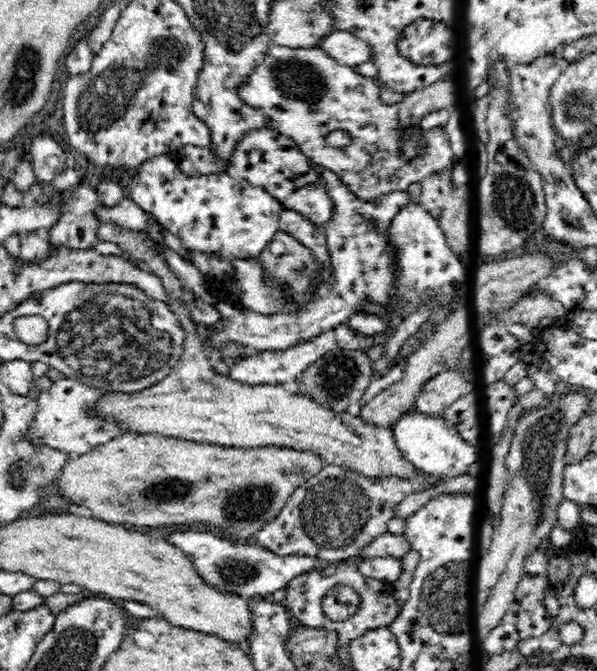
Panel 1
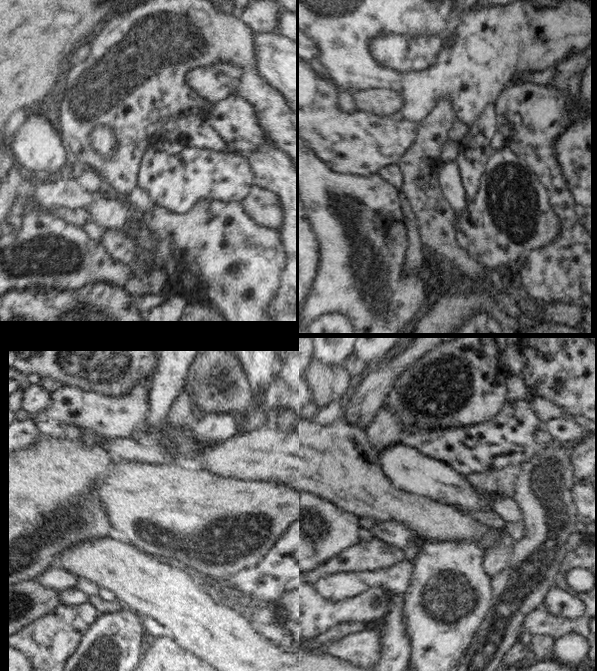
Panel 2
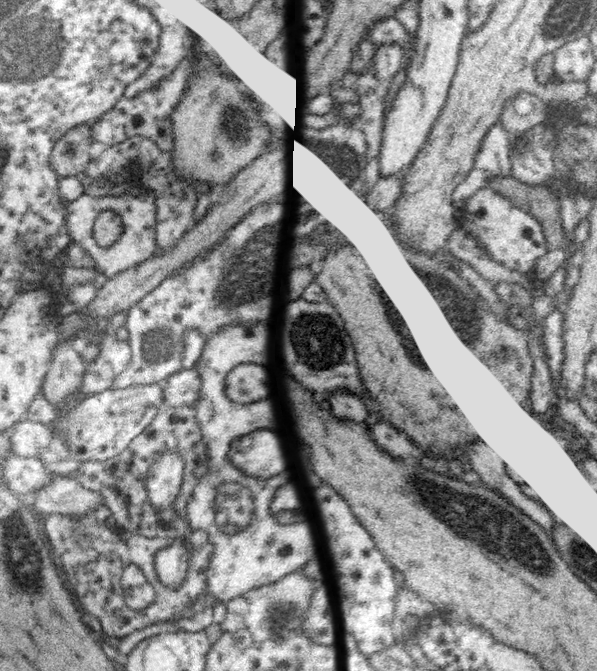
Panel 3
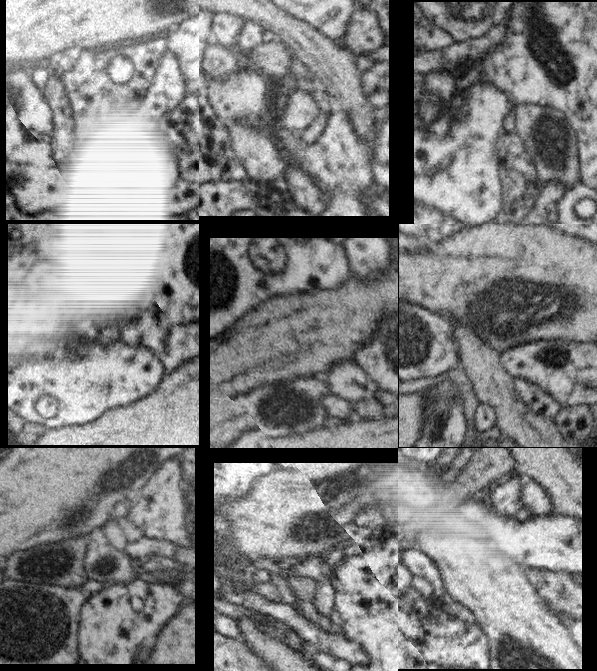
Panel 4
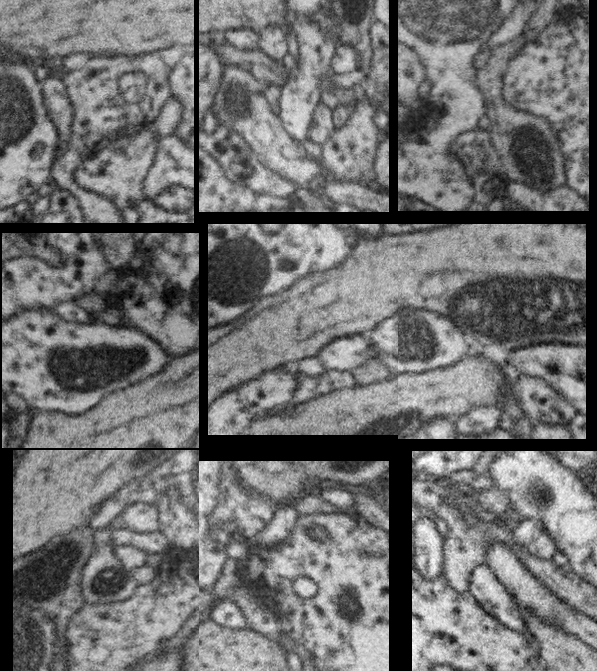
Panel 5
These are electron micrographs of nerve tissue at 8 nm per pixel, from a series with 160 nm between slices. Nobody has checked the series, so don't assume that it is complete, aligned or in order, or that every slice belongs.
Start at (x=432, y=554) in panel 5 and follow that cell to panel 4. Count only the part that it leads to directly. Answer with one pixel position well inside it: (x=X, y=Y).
(x=398, y=579)

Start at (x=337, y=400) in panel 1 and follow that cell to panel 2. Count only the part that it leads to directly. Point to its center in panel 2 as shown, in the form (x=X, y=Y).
(x=326, y=386)

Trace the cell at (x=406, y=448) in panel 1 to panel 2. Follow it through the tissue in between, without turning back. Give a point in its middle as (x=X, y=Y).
(x=408, y=469)

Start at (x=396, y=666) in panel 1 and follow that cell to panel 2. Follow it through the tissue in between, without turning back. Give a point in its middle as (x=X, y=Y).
(x=361, y=646)

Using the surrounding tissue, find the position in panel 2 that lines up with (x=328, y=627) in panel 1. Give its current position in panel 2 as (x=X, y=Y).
(x=321, y=640)

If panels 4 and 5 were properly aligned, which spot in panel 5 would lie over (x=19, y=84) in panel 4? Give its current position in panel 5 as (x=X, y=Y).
(x=23, y=99)

